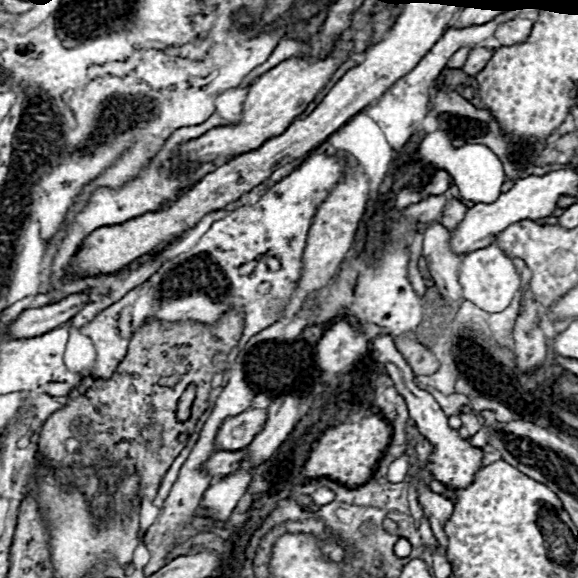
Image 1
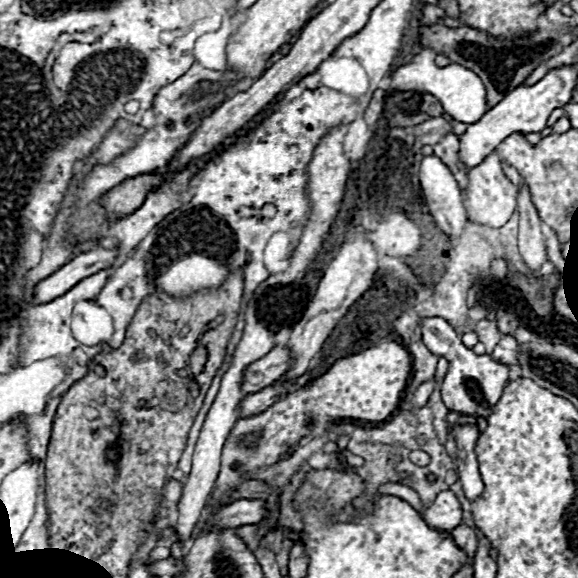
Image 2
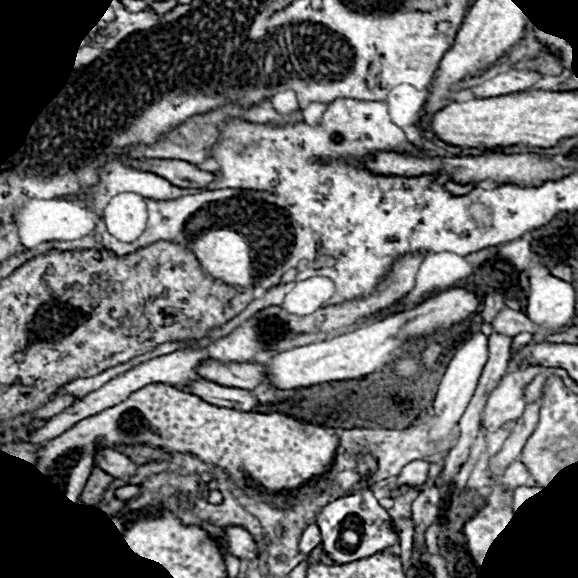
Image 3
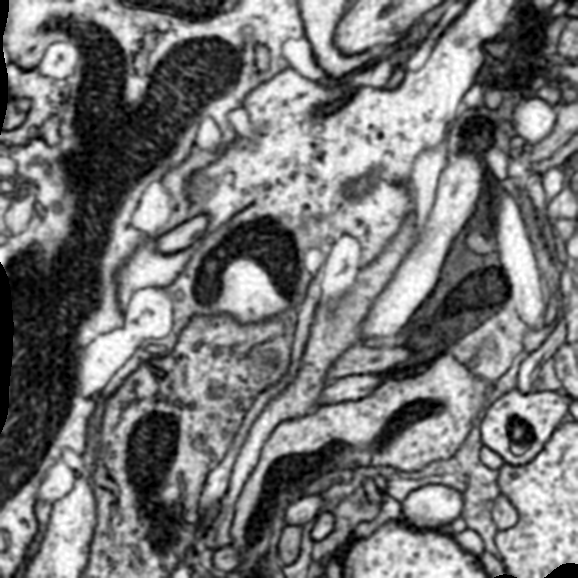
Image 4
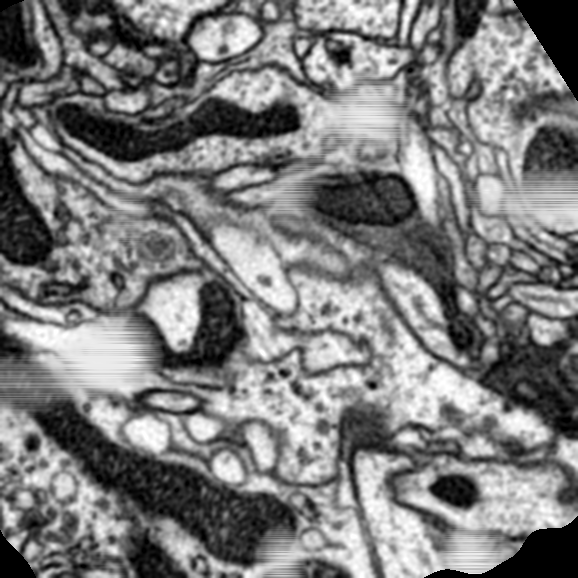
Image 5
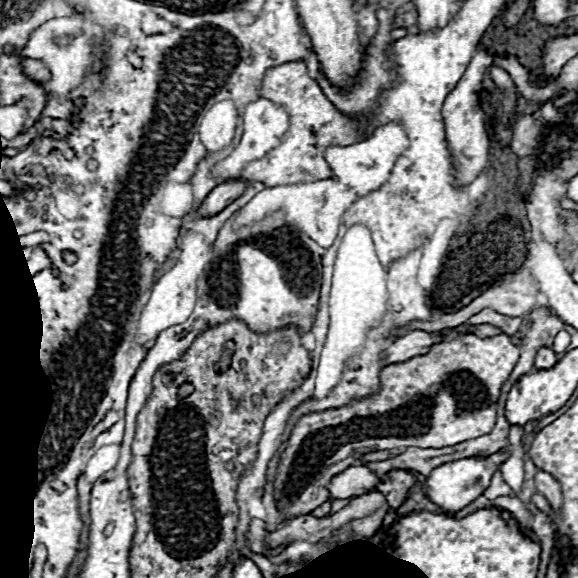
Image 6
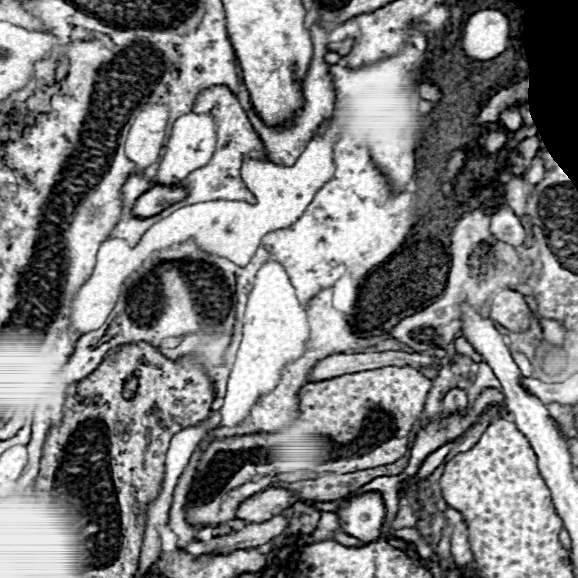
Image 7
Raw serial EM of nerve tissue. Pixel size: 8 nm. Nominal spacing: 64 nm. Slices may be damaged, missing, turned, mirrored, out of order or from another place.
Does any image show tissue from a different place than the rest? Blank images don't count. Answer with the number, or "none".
none

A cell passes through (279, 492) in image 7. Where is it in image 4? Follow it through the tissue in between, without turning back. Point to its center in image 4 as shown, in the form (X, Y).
(298, 514)

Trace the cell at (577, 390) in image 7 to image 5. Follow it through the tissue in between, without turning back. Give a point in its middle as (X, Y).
(339, 61)

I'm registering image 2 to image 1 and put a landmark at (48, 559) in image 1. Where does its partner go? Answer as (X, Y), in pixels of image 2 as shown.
(82, 526)

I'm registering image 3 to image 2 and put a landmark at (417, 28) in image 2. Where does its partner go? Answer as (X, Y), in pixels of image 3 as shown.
(566, 231)

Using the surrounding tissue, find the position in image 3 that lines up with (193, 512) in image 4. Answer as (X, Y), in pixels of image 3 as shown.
(40, 401)

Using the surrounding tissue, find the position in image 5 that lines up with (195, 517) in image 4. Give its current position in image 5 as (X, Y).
(20, 149)

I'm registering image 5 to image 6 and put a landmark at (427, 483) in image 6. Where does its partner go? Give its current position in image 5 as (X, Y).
(195, 52)

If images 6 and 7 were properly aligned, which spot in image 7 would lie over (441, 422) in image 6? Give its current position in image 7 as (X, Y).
(348, 449)

